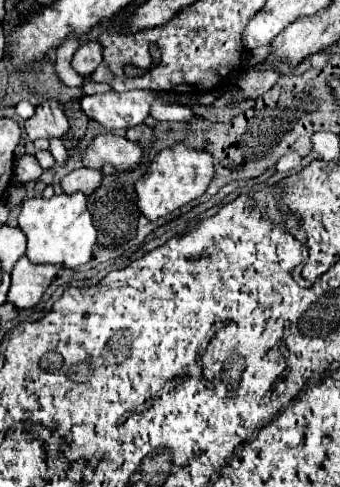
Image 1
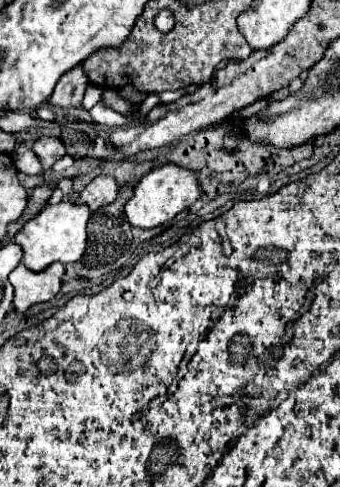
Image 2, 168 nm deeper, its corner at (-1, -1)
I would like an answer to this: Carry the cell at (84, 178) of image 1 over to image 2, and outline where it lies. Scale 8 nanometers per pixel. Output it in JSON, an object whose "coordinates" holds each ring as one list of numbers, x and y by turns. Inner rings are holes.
{"coordinates":[[98,175,84,187,84,191,78,197,78,203,86,203,92,211,96,211,98,207,112,203,116,199,116,193,118,193,118,183,114,181,114,177]]}

